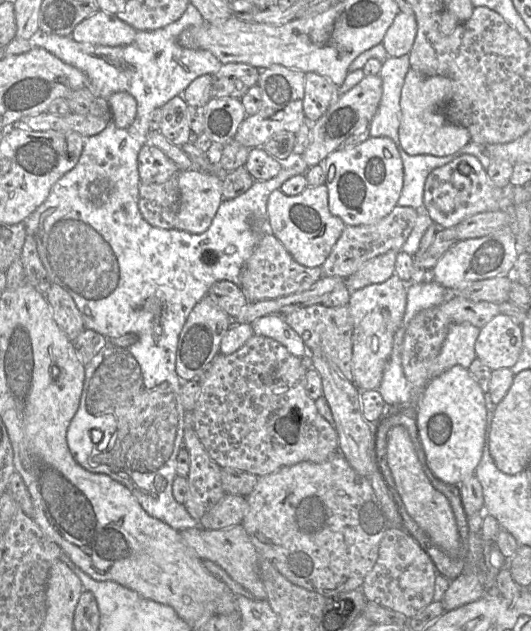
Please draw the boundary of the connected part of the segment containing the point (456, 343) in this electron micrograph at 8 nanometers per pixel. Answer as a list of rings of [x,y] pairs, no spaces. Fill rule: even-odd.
[[[469,323],[453,325],[432,365],[432,378],[459,365],[466,369],[477,358],[475,342],[480,329]]]

